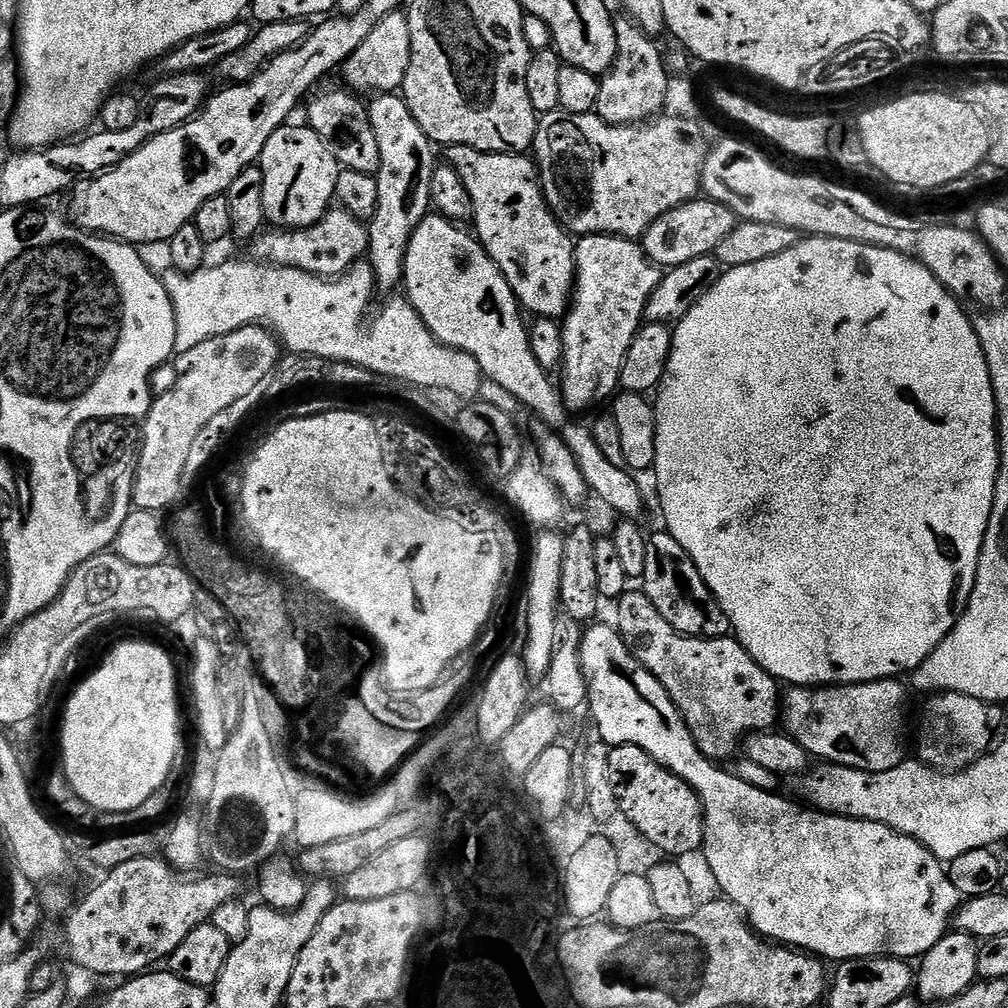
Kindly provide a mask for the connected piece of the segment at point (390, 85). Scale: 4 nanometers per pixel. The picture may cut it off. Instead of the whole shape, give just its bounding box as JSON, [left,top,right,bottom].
[342,10,410,94]

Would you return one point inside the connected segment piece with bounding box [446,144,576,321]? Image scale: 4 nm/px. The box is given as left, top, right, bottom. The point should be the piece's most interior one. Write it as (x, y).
(537, 255)

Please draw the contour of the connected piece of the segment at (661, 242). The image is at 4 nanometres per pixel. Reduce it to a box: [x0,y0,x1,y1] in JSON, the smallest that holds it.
[644,198,737,270]

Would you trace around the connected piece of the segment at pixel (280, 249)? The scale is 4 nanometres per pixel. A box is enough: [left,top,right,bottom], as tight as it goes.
[254,206,368,278]

